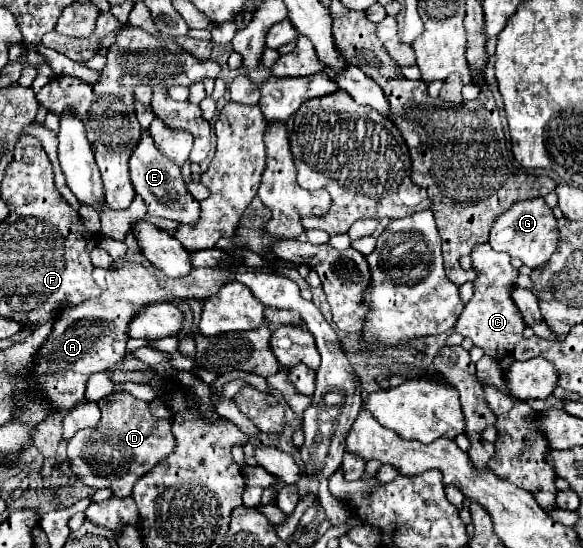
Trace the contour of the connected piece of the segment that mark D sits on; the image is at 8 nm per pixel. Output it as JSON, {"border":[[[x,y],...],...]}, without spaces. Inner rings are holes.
{"border":[[[100,401],[102,419],[96,429],[78,431],[68,443],[74,473],[88,487],[110,487],[114,495],[128,497],[134,483],[174,449],[170,419],[152,415],[144,401]]]}

